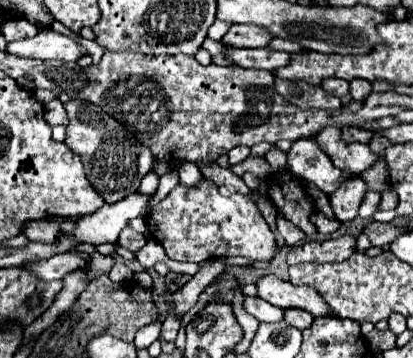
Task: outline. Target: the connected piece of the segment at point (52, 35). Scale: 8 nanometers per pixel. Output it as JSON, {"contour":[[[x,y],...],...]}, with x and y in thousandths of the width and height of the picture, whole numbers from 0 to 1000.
{"contour":[[[107,81],[87,103],[48,109],[19,120],[19,148],[77,165],[136,165],[136,170],[189,170],[194,159],[213,154],[213,142],[174,103],[150,98],[131,81]]]}

